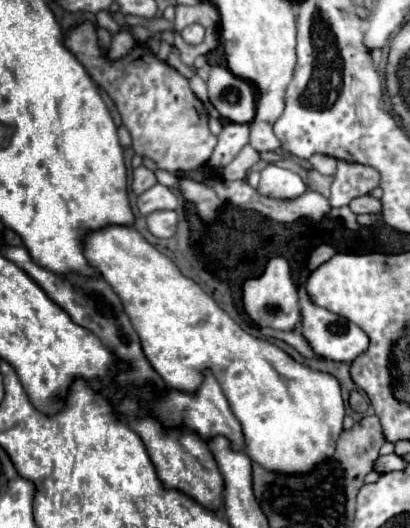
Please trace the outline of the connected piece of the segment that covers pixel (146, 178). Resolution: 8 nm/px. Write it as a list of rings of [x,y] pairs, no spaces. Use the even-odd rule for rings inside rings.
[[[140,166],[140,168],[136,168],[132,172],[132,192],[134,194],[142,194],[144,190],[152,188],[154,184],[156,184],[156,178],[154,178],[154,172],[152,170]]]

